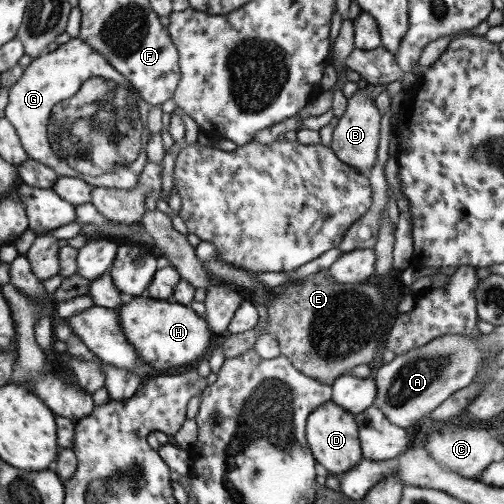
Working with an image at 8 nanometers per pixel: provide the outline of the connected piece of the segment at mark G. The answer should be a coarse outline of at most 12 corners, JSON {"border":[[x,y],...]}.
{"border":[[78,36],[4,116],[31,159],[131,190],[152,105]]}

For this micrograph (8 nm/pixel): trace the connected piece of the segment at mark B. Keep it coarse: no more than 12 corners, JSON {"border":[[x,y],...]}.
{"border":[[364,88],[346,99],[330,148],[359,172],[377,158],[380,114]]}

